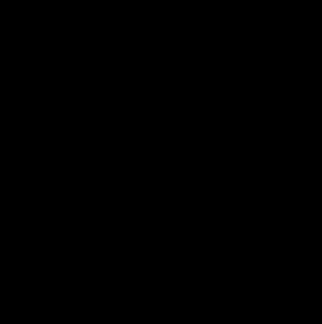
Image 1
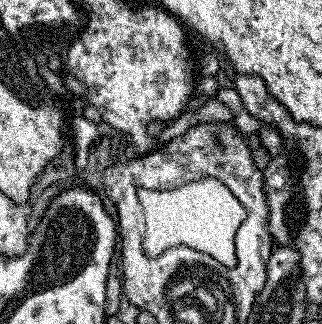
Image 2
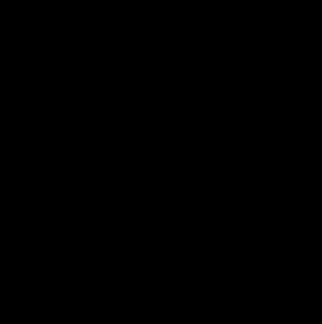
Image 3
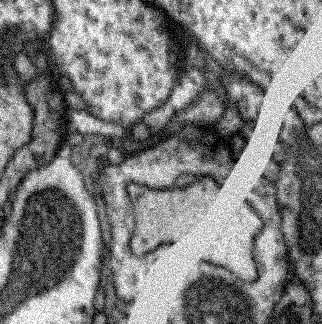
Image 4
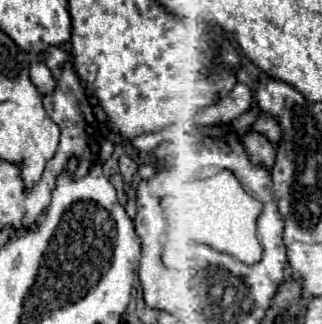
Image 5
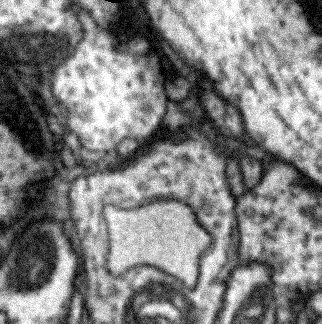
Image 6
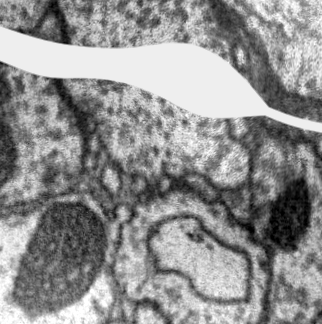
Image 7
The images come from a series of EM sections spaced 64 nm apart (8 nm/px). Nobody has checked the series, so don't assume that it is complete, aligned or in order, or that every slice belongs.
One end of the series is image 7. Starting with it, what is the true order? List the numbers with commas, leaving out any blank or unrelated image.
7, 5, 4, 2, 6

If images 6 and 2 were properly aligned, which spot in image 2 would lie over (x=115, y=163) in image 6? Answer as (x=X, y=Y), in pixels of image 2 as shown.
(x=142, y=141)

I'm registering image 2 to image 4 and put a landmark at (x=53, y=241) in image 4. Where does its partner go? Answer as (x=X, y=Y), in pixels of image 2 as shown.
(x=68, y=249)

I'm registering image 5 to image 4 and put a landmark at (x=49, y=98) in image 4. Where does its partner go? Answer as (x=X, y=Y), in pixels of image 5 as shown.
(x=76, y=112)

